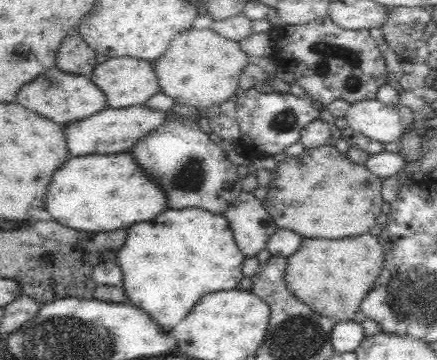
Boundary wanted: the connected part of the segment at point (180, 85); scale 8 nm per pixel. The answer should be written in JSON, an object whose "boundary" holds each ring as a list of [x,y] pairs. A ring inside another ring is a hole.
{"boundary":[[[210,28],[179,32],[159,59],[153,61],[160,91],[175,104],[206,110],[231,99],[239,87],[239,76],[252,58],[241,51],[238,41],[223,38]]]}

